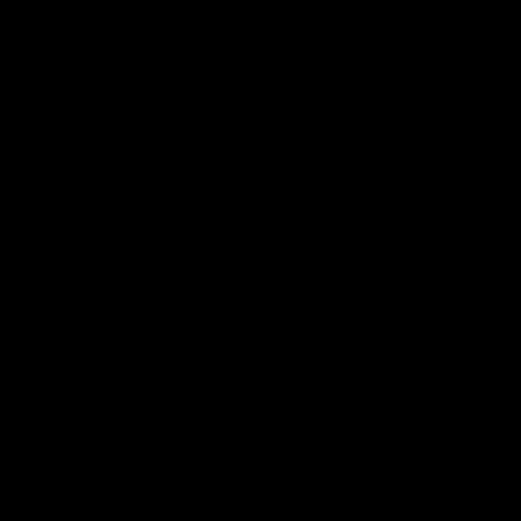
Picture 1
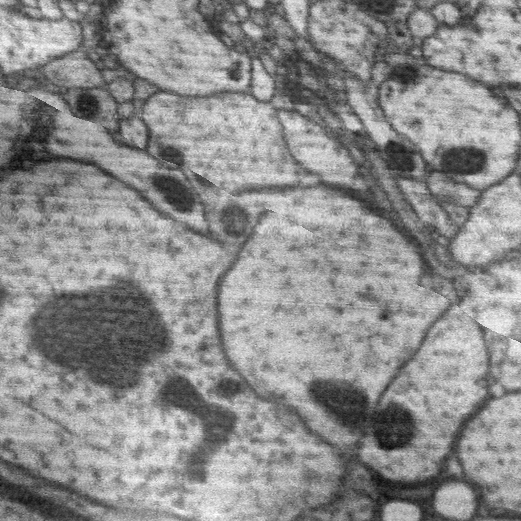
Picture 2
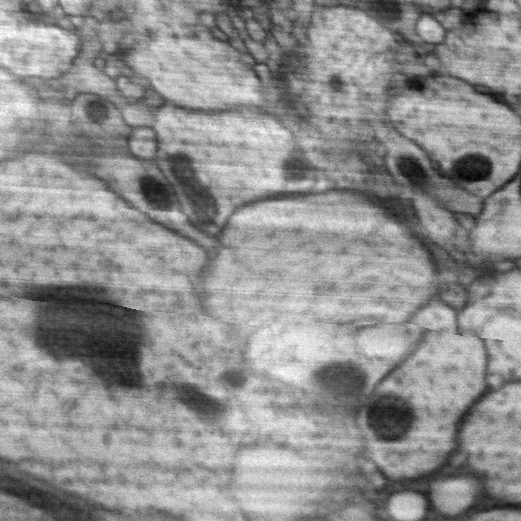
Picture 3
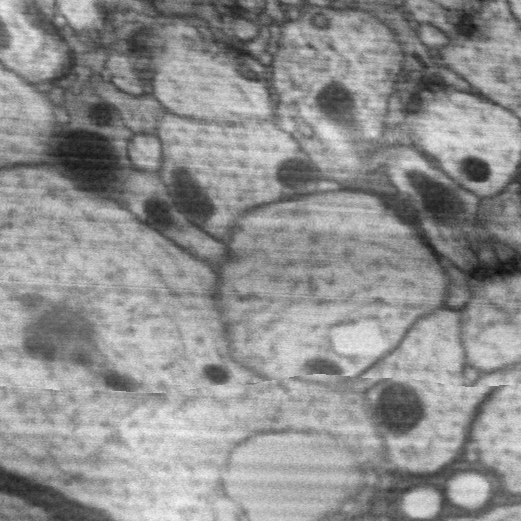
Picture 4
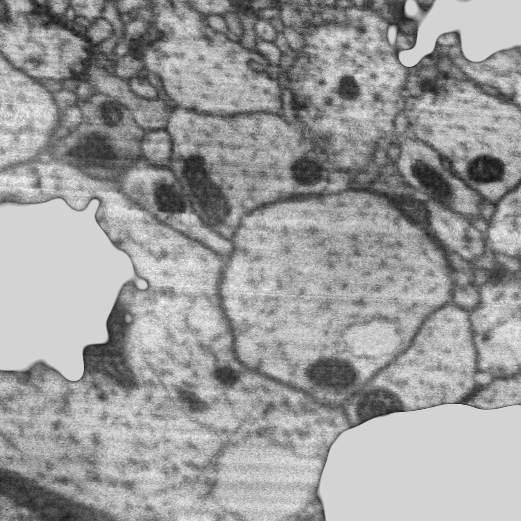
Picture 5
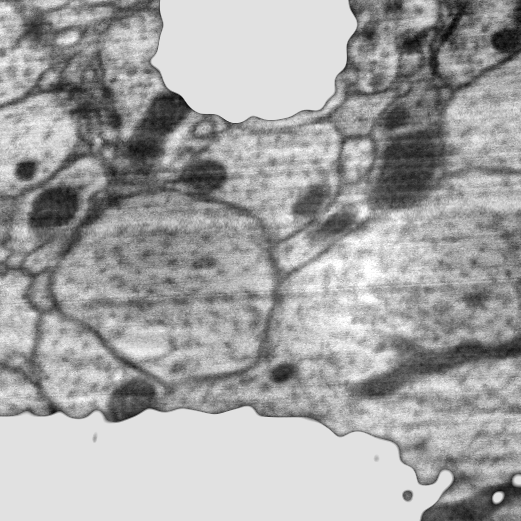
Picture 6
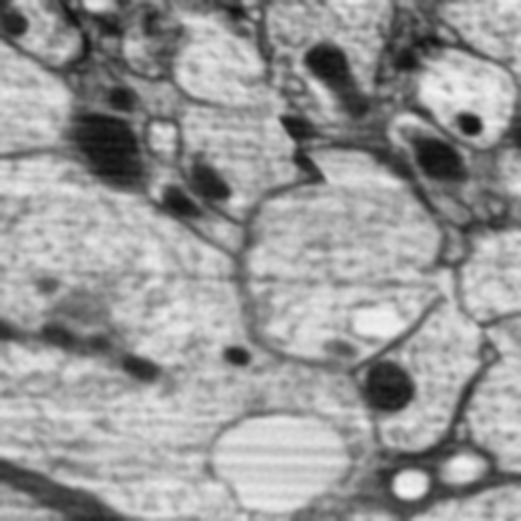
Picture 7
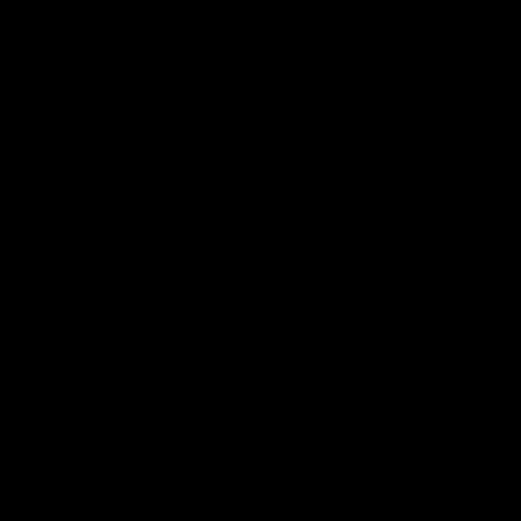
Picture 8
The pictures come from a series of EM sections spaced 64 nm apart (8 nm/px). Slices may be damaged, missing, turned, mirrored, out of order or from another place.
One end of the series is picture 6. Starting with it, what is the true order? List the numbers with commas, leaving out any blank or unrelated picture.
6, 7, 4, 5, 3, 2

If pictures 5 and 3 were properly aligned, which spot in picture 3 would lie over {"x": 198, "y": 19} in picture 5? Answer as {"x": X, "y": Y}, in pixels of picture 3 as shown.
{"x": 187, "y": 18}

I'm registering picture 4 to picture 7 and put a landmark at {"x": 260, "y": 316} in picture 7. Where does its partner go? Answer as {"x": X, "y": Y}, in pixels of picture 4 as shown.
{"x": 242, "y": 333}

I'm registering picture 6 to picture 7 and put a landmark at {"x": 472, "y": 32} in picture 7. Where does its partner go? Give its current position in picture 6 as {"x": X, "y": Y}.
{"x": 23, "y": 78}

